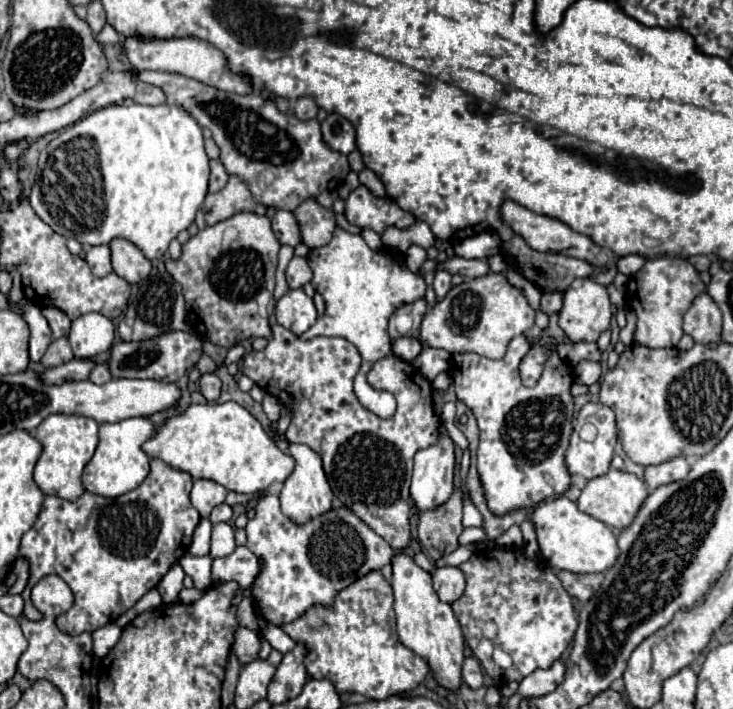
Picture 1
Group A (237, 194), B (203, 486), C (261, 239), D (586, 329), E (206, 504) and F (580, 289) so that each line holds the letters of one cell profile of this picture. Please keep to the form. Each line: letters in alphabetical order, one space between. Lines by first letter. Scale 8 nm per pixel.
A
B E
C
D F

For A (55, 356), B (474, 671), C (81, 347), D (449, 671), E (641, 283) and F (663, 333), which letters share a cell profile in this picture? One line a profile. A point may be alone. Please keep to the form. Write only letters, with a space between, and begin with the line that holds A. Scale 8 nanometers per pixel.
A
B
C
D
E F

